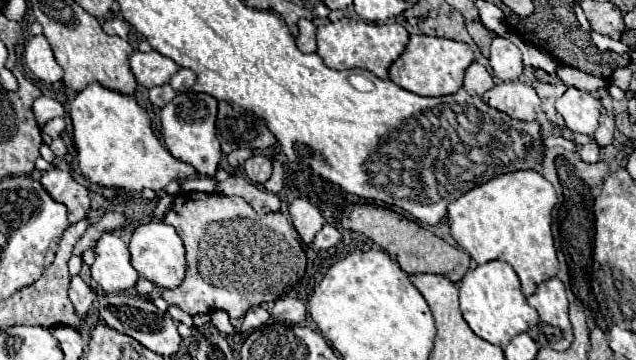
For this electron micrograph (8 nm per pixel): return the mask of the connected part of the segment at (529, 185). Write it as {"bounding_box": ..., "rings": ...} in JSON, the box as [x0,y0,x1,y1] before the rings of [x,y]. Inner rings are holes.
{"bounding_box":[447,169,559,297],"rings":[[[533,169],[503,173],[479,187],[473,187],[447,207],[451,237],[477,263],[493,259],[507,261],[521,279],[525,297],[533,295],[541,281],[557,275],[559,263],[551,235],[551,211],[557,203],[553,185]]]}

